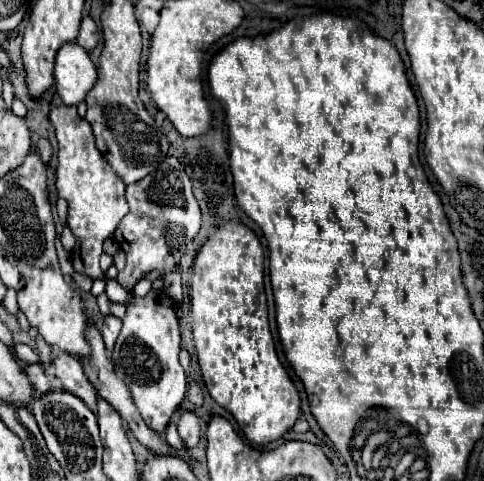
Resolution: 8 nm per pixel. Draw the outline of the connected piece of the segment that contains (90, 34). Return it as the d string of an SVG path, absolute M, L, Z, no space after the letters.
M84 16L82 18L82 24L80 24L80 30L78 30L76 42L84 50L92 50L96 46L96 42L98 42L98 28L96 28L96 22L90 16Z

